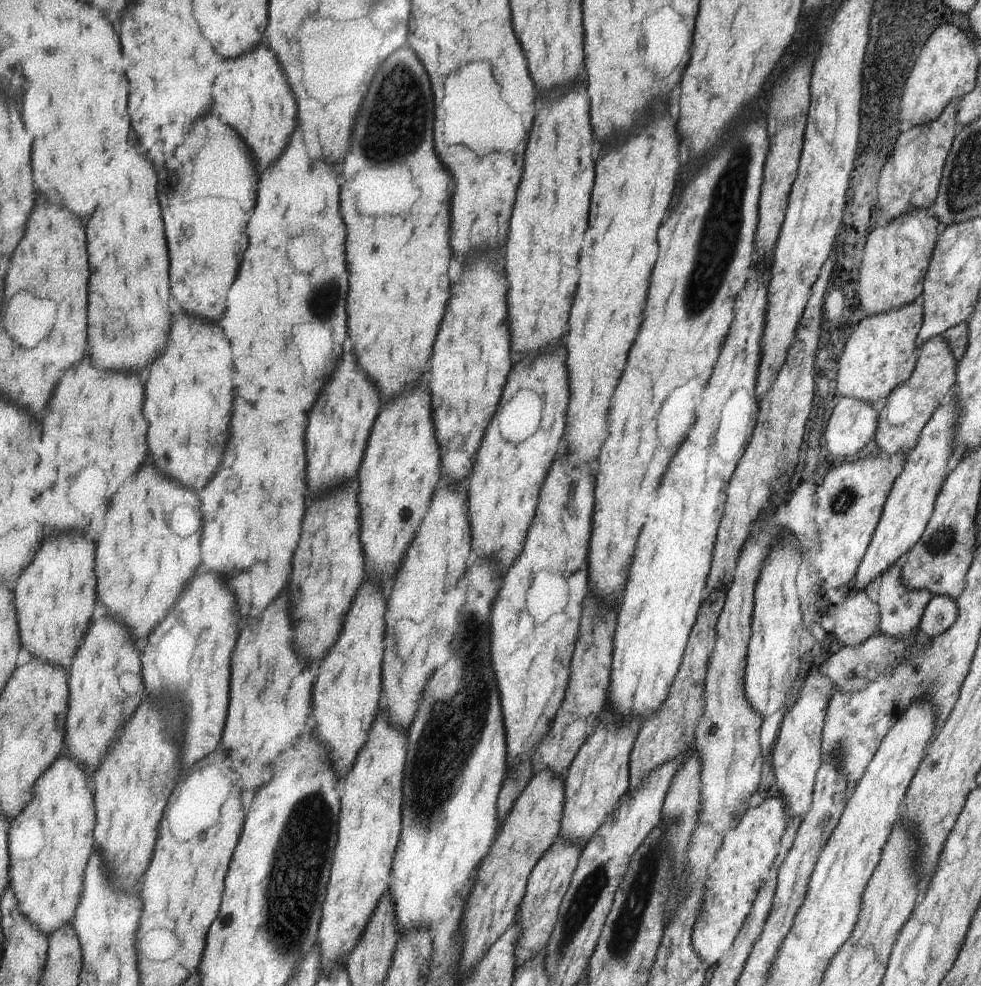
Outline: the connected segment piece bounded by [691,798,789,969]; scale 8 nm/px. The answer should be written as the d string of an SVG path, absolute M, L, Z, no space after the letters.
M765 798L757 808L747 808L737 820L736 828L724 835L725 846L720 847L721 854L711 865L704 901L691 933L691 947L709 969L731 948L751 913L752 904L769 876L768 869L777 857L788 820L785 802Z

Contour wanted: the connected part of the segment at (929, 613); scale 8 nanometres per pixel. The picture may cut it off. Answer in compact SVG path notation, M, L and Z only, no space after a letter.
M933 595L919 622L920 632L927 638L938 636L955 623L957 616L958 607L953 599Z

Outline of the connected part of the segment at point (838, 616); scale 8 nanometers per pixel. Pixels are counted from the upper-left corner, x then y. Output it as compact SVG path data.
M849 589L846 596L834 606L829 606L827 614L833 617L835 625L831 630L837 641L843 644L843 647L855 647L862 644L869 636L879 633L878 610L867 601L866 593L861 590Z

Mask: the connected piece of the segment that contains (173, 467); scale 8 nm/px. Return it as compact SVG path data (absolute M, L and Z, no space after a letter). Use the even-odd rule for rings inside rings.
M185 310L173 312L173 338L169 338L169 346L165 354L153 362L149 368L147 382L147 402L145 416L149 418L149 452L157 466L165 470L173 480L183 482L189 488L201 490L209 484L209 480L219 470L223 458L223 446L229 440L229 420L233 410L233 350L225 336L225 332L215 324L201 318L193 318Z

